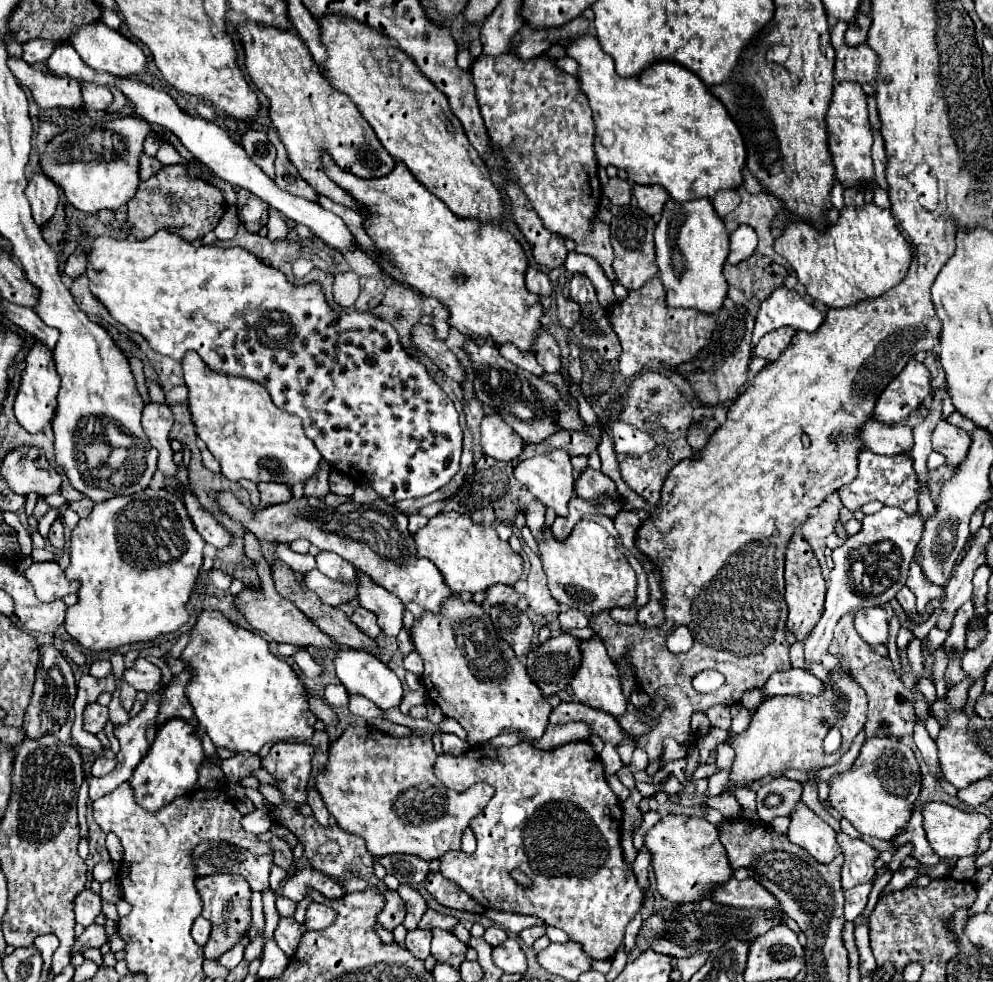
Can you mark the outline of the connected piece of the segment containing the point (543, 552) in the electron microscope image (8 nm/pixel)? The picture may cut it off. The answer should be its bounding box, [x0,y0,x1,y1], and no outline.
[539,520,637,616]

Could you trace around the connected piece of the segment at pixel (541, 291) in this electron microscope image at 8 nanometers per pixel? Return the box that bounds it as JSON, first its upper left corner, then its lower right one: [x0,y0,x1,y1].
[525,266,553,296]

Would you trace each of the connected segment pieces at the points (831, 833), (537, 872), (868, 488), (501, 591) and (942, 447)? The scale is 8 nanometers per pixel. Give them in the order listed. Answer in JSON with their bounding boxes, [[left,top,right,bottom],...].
[[787,802,841,864],[433,742,643,960],[839,450,921,512],[487,584,529,612],[931,420,971,468]]

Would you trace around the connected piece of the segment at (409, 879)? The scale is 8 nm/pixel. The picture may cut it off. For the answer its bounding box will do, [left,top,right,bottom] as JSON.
[377,854,429,886]

